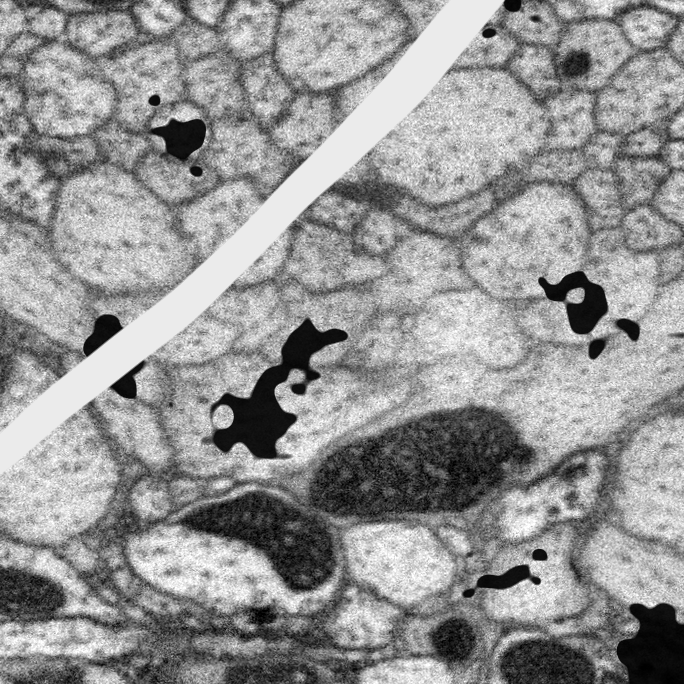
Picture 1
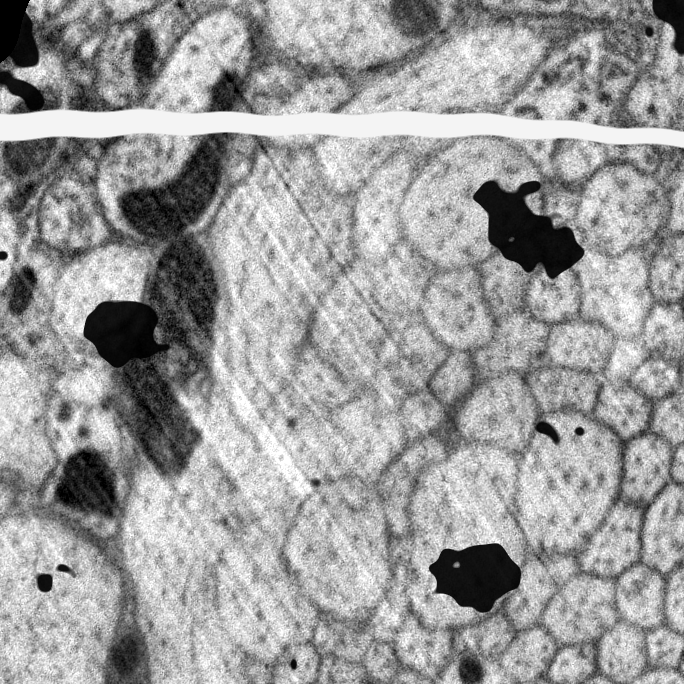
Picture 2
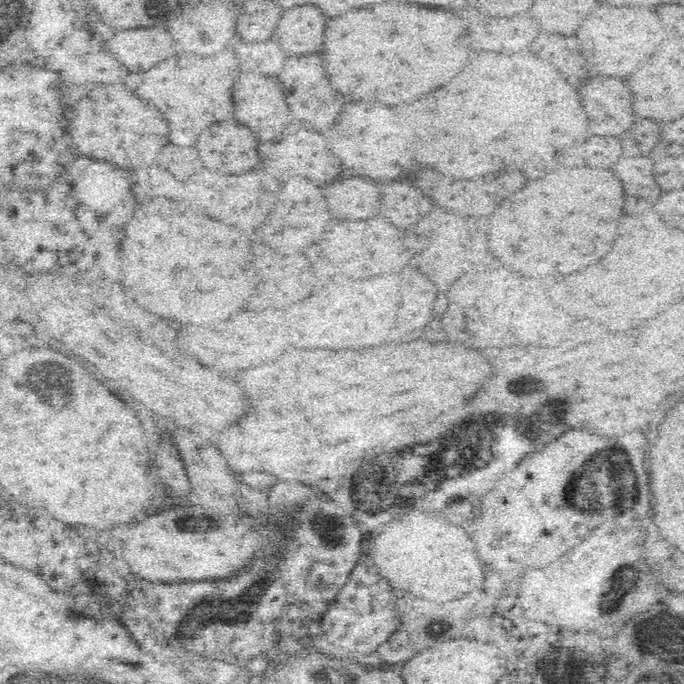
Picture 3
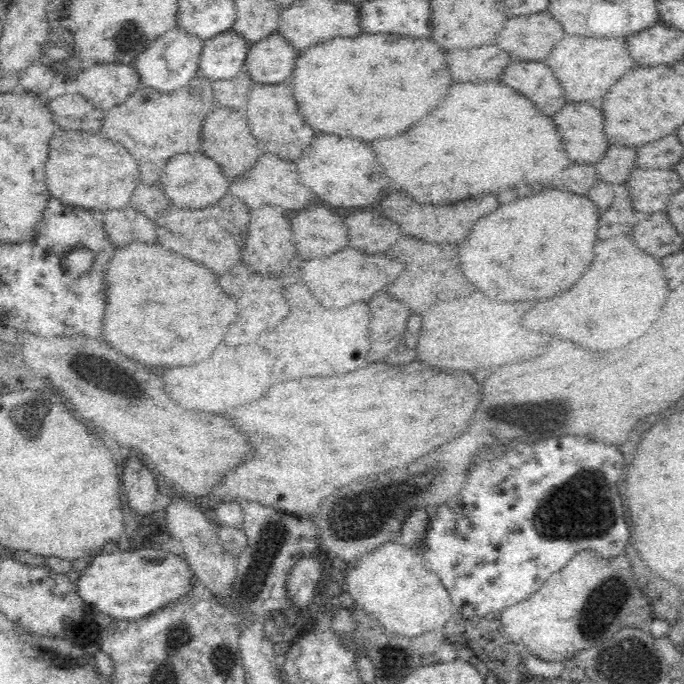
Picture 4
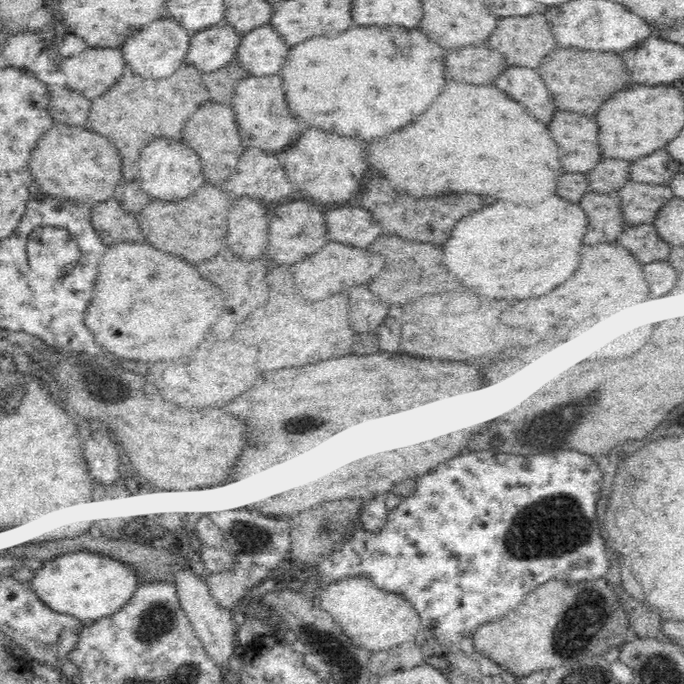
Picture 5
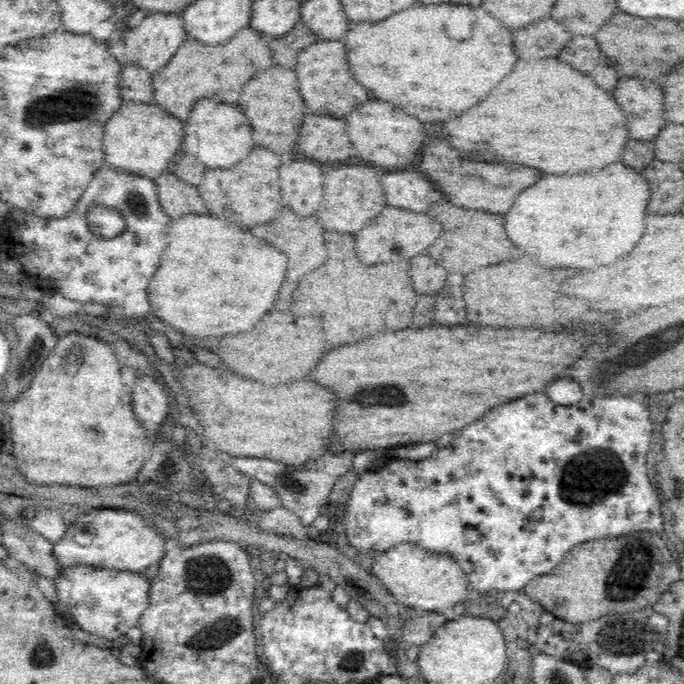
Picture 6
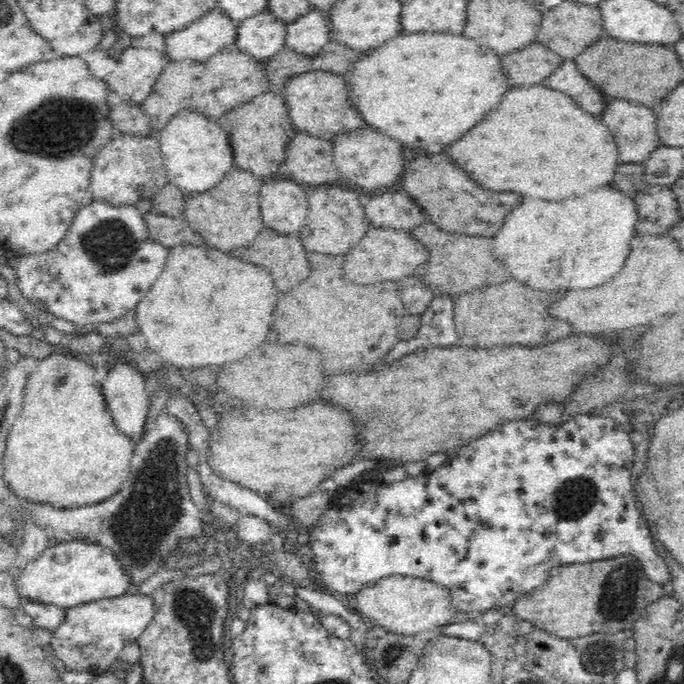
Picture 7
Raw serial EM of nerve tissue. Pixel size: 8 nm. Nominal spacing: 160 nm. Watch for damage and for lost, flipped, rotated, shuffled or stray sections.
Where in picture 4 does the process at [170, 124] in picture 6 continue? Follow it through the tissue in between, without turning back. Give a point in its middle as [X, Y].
[77, 172]

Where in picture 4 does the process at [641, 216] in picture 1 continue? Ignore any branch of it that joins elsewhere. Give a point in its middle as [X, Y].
[654, 234]

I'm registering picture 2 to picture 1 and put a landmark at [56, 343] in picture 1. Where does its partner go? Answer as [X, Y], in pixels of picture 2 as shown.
[413, 67]

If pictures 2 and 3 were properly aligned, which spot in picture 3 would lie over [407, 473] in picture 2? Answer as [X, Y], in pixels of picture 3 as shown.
[462, 195]

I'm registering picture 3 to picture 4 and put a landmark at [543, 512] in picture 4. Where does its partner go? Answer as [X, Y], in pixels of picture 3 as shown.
[571, 487]

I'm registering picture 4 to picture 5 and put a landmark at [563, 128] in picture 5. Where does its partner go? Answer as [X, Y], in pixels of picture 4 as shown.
[583, 120]

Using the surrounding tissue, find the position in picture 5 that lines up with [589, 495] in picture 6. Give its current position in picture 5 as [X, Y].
[542, 545]

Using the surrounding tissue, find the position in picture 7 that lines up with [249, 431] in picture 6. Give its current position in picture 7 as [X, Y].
[231, 458]

